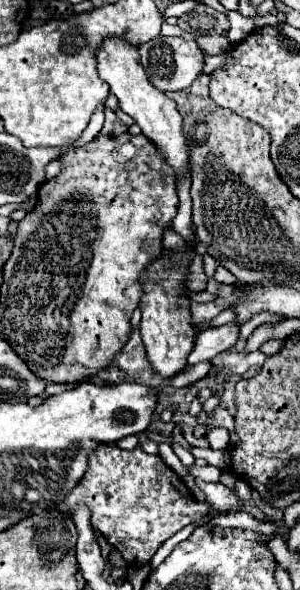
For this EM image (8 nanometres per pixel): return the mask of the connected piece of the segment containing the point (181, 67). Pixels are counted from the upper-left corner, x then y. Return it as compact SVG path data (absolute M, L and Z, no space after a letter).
M154 37L152 41L140 45L140 55L142 55L142 65L146 69L148 79L152 85L160 91L180 91L190 87L190 83L202 73L202 51L198 49L194 39L184 39L184 37Z

